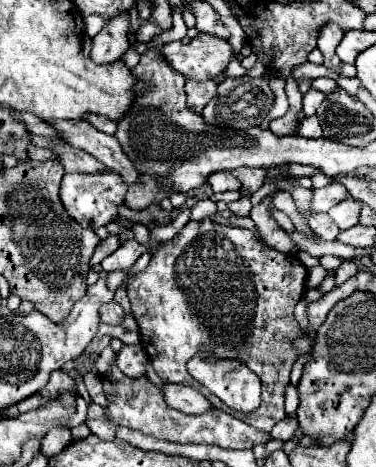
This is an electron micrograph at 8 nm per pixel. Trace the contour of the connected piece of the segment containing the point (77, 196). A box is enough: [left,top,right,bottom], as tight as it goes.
[60,171,126,231]

